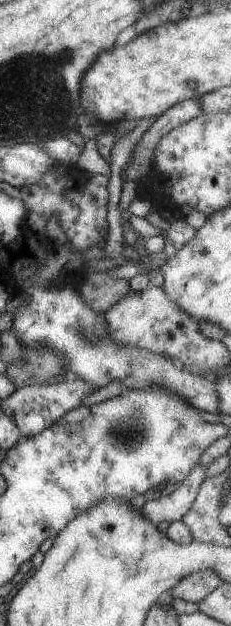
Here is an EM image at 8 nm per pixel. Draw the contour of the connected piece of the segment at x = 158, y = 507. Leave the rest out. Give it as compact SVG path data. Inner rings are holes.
M199 463L196 464L194 469L190 469L190 473L186 475L182 483L161 492L158 499L150 497L148 501L145 501L140 513L156 527L162 521L172 523L172 521L180 520L182 515L190 509L192 501L196 499L204 473L206 473L204 467Z

